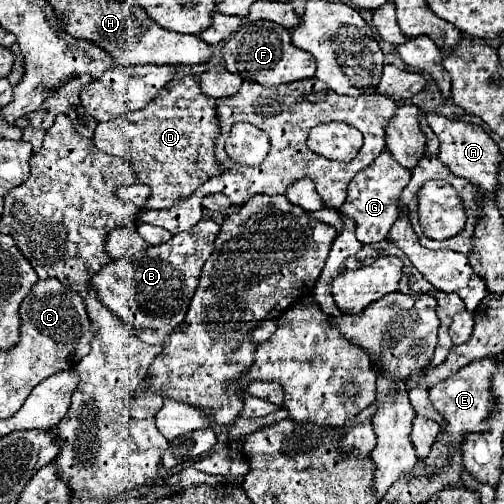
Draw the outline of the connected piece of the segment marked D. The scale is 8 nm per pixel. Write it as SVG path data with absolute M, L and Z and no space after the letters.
M188 74L168 82L142 110L100 122L94 144L106 154L116 154L132 166L138 180L150 188L146 210L172 206L174 200L190 196L208 176L220 172L214 160L214 144L220 138L216 100L200 92L200 76Z

